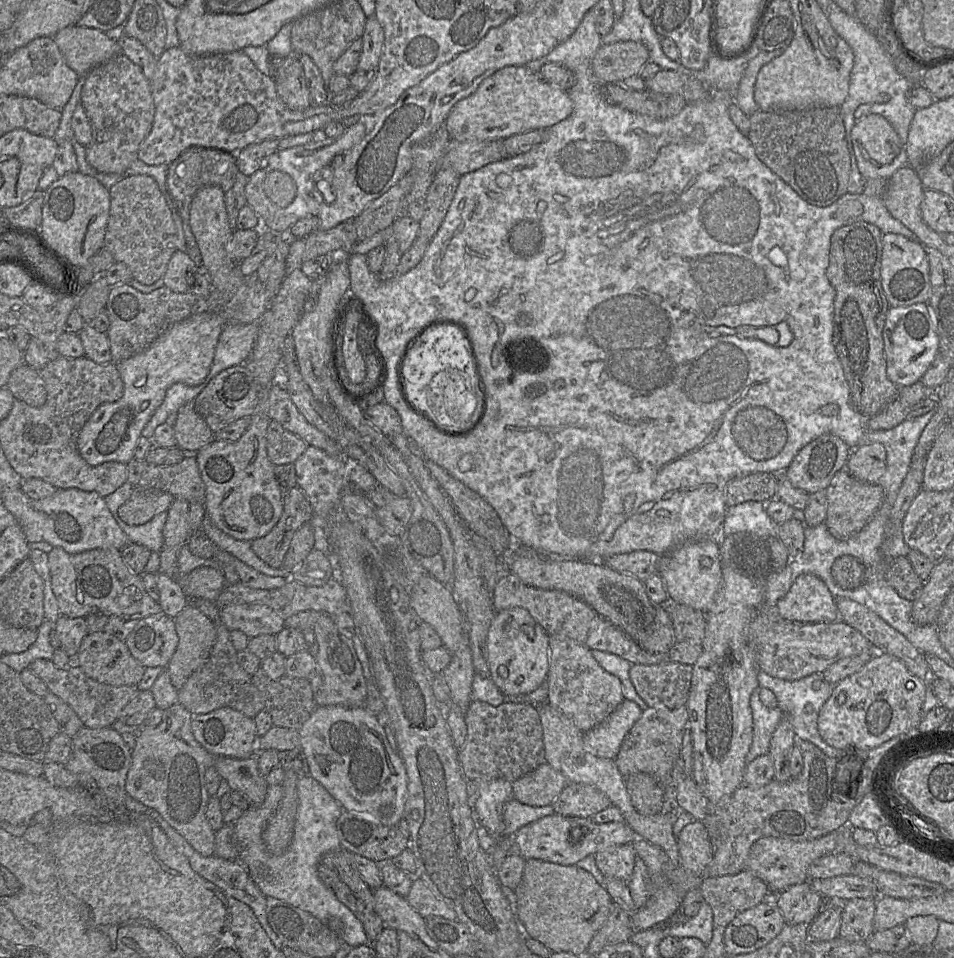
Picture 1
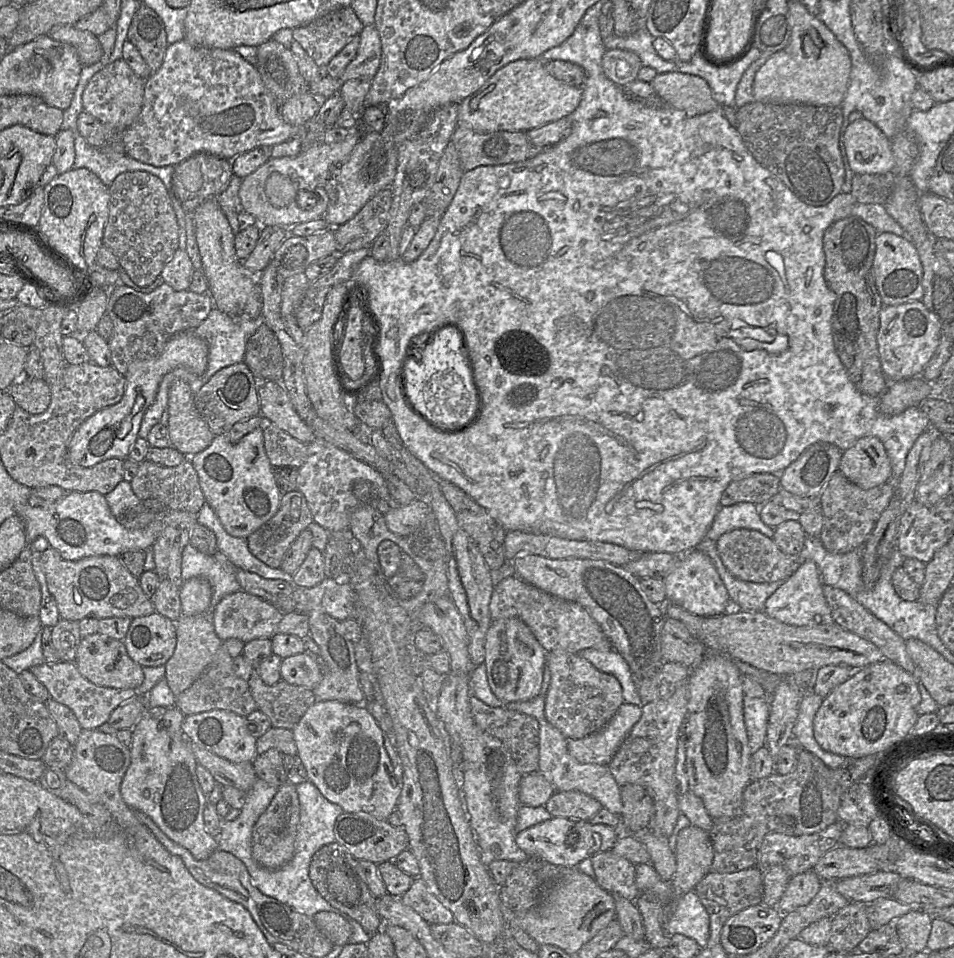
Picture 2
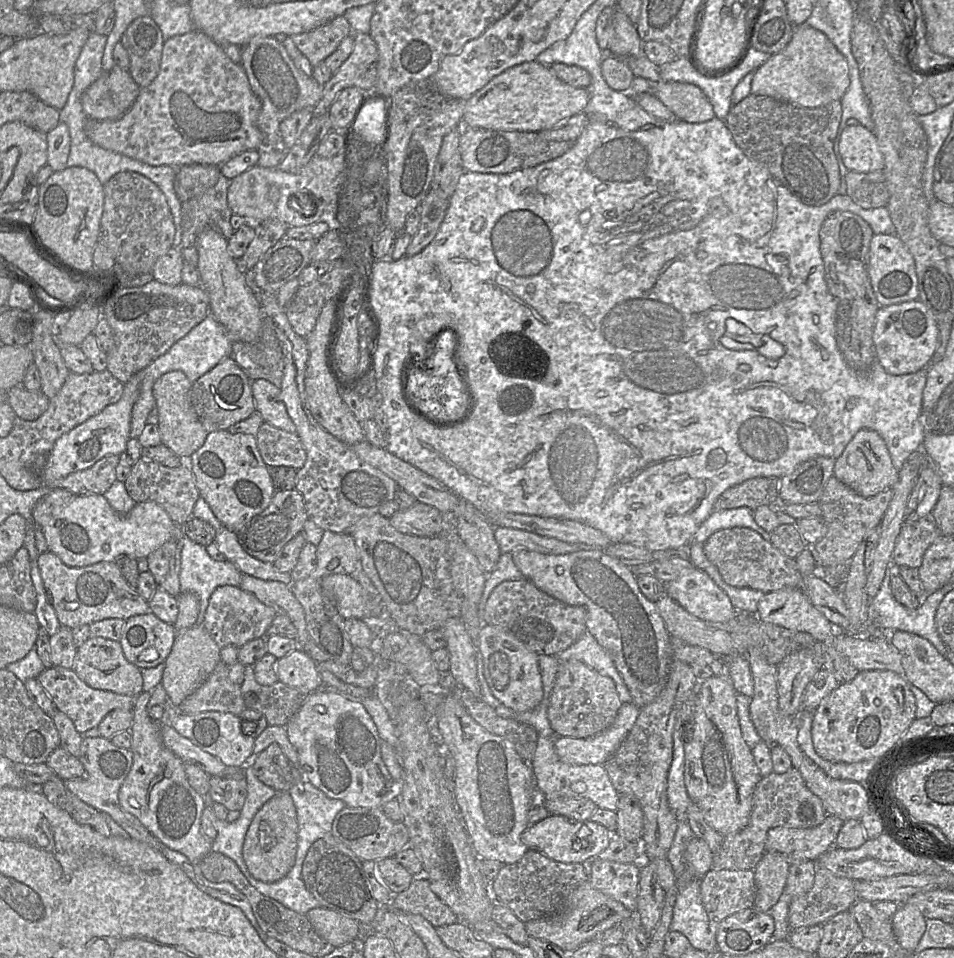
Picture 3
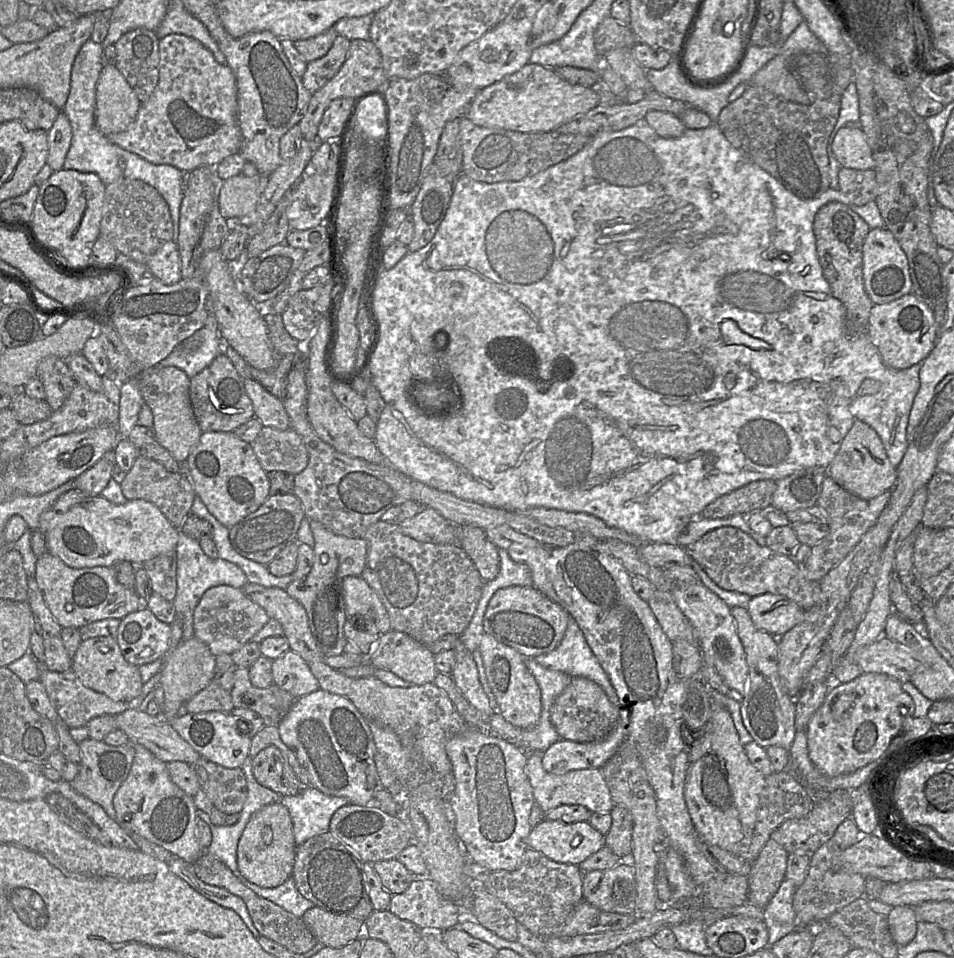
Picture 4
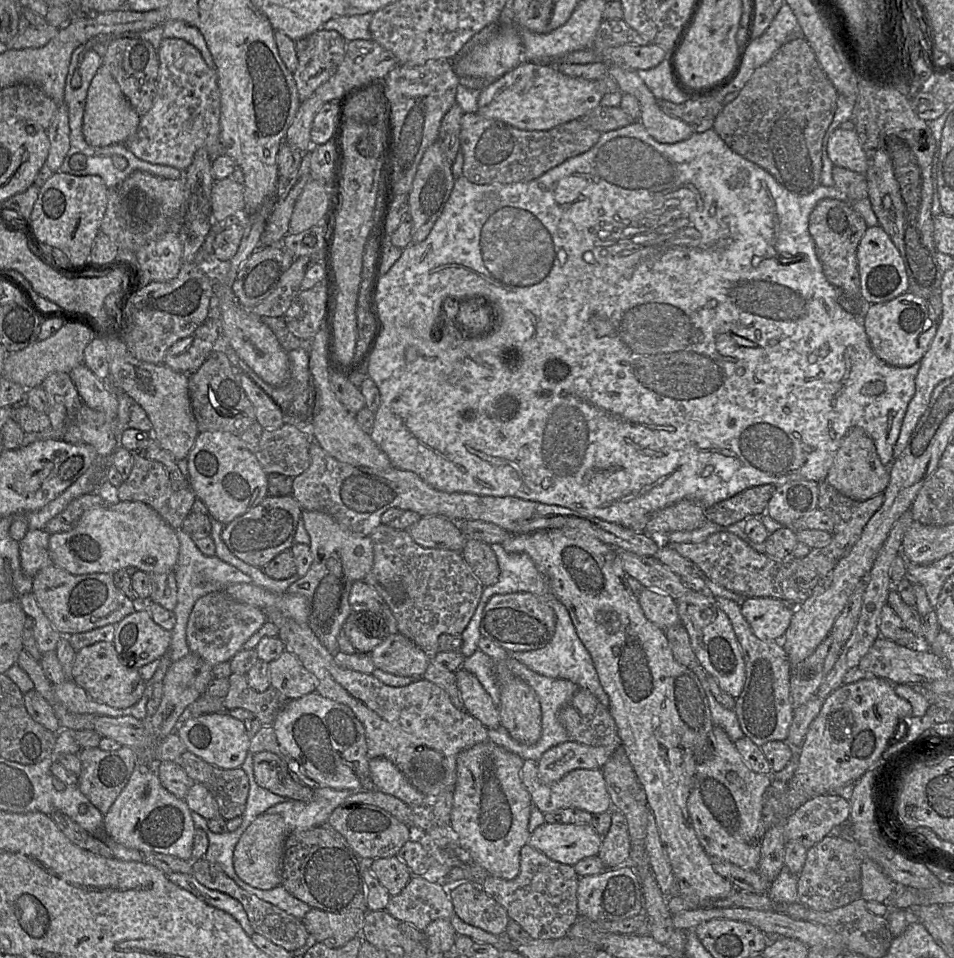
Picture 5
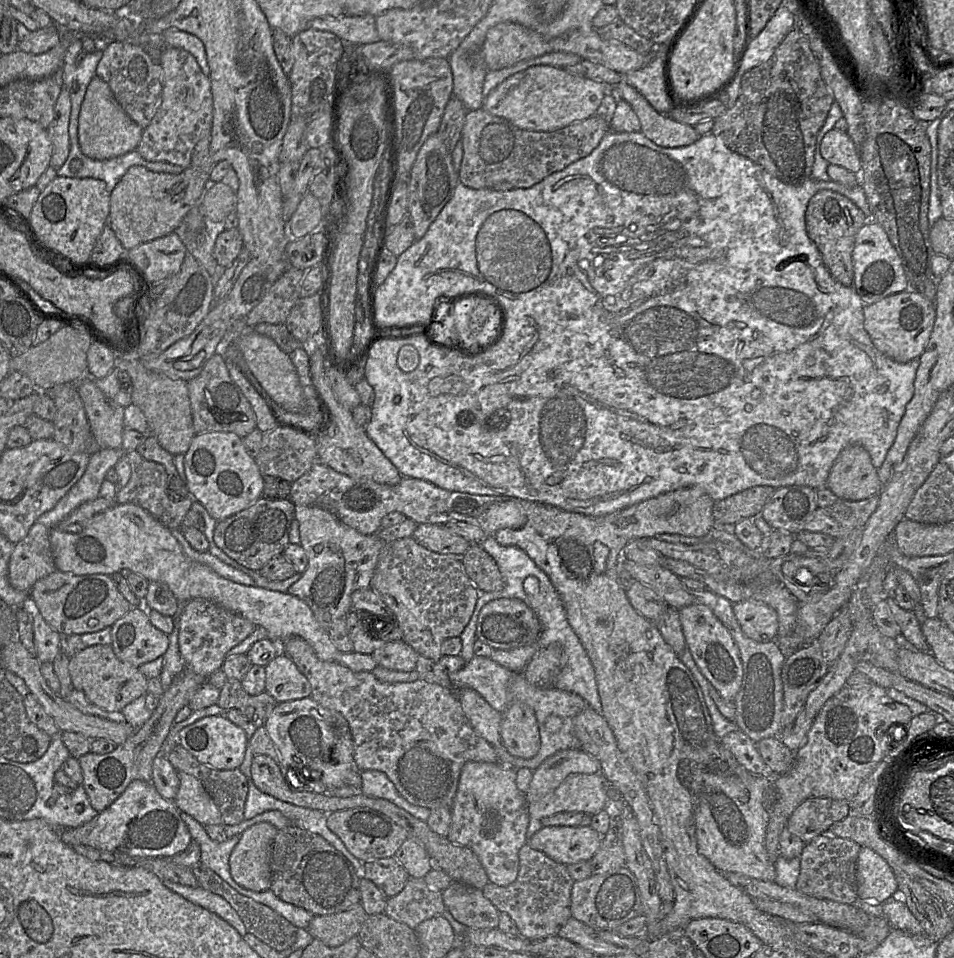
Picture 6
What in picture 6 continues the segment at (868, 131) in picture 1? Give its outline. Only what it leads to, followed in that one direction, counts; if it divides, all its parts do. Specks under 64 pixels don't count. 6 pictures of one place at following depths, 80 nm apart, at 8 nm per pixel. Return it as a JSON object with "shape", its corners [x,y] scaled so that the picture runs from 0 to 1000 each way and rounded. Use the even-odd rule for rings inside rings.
{"shape":[[[875,134],[868,137],[860,150],[860,160],[868,170],[882,173],[897,183],[901,182],[900,156],[888,137],[881,137]]]}

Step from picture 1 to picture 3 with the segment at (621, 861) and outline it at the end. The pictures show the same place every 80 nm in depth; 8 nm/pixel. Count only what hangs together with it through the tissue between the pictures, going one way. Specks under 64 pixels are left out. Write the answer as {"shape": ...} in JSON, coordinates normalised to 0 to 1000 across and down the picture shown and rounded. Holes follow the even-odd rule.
{"shape":[[[625,895],[621,898],[621,908],[616,920],[622,927],[666,953],[670,916],[670,901],[648,901]]]}

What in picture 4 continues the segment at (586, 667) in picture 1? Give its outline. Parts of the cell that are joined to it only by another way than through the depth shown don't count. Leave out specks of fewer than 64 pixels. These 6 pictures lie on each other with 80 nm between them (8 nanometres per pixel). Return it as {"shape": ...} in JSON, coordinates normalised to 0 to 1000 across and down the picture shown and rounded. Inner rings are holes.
{"shape":[[[600,707],[597,714],[581,732],[577,752],[588,771],[623,775],[643,762],[650,752],[650,740],[638,732],[629,715],[612,707]]]}

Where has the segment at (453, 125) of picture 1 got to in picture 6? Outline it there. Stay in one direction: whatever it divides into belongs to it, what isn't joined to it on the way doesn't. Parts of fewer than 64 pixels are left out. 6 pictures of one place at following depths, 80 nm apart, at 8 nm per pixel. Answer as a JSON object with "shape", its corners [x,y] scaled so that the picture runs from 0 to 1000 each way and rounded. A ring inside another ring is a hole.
{"shape":[[[566,68],[543,75],[520,90],[506,105],[505,113],[535,126],[545,135],[578,138],[625,120],[636,99],[635,87],[595,76],[591,71]]]}

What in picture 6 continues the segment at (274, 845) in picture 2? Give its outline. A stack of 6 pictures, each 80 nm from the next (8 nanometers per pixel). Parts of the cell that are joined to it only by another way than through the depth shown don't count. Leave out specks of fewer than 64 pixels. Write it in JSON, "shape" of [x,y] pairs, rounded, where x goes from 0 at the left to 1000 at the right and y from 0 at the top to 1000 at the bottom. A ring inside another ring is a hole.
{"shape":[[[273,858],[252,873],[240,896],[243,916],[255,927],[267,931],[282,929],[284,924],[283,894],[291,865]]]}

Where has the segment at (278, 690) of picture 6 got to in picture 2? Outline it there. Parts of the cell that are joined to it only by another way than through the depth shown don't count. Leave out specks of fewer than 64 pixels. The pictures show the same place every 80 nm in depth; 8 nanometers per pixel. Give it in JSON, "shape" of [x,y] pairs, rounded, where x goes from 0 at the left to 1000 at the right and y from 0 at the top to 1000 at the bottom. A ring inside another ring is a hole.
{"shape":[[[319,680],[297,687],[294,705],[303,714],[328,719],[338,708],[338,698],[332,688]]]}

